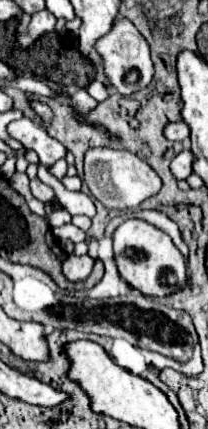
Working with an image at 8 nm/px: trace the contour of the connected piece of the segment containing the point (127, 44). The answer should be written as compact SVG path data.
M117 18L113 28L95 42L95 50L101 56L105 76L117 88L119 94L129 96L137 90L143 90L153 80L153 62L149 56L149 44L147 44L145 36L133 26L131 20Z

